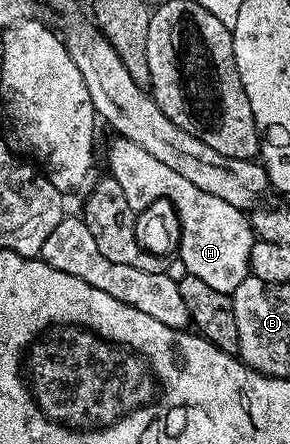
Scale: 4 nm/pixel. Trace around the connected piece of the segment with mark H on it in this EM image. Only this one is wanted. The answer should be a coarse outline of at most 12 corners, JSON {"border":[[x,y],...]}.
{"border":[[115,137],[109,173],[140,213],[178,212],[189,275],[232,294],[251,275],[250,217]]}

